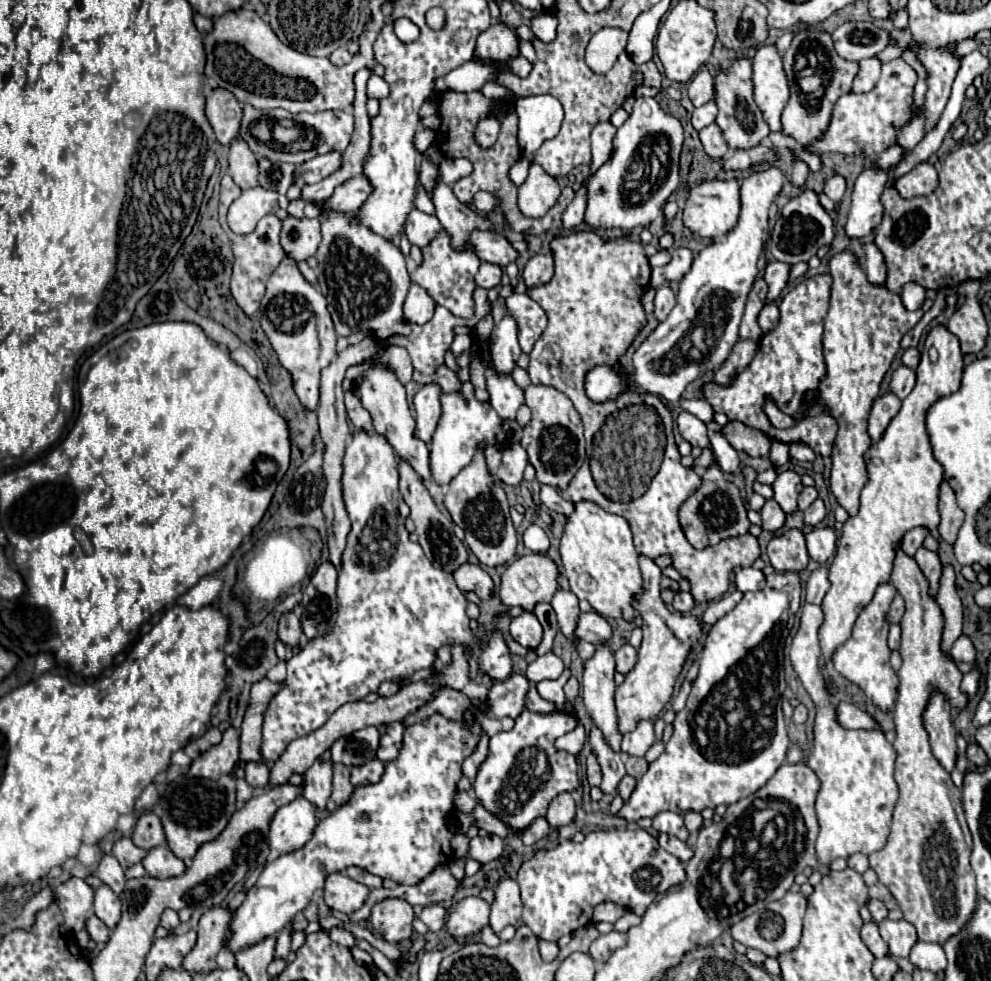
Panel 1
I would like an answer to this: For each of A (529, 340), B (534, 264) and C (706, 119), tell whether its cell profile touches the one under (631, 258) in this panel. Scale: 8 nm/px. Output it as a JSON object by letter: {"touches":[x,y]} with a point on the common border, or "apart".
{"A":{"touches":[546,316]},"B":{"touches":[552,275]},"C":"apart"}

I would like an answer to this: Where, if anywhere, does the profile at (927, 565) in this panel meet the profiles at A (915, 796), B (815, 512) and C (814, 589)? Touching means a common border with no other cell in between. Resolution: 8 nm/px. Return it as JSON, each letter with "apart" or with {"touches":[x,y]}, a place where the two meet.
{"A":{"touches":[925,577]},"B":"apart","C":"apart"}

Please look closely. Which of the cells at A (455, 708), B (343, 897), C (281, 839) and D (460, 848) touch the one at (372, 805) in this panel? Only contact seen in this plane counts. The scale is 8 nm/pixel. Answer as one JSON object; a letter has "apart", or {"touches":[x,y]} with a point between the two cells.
{"A":{"touches":[440,714]},"B":{"touches":[328,875]},"C":{"touches":[302,845]},"D":{"touches":[451,845]}}

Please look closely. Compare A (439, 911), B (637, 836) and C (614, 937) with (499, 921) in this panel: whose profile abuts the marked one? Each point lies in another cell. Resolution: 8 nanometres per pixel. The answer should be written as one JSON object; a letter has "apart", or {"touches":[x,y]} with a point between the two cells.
{"A":"apart","B":{"touches":[521,897]},"C":"apart"}

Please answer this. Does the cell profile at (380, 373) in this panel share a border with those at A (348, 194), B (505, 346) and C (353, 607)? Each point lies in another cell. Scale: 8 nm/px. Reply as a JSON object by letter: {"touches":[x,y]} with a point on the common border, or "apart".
{"A":"apart","B":"apart","C":{"touches":[387,440]}}

